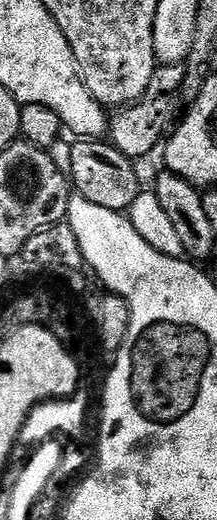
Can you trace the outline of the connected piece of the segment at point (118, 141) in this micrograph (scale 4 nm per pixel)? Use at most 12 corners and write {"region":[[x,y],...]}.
{"region":[[185,63],[158,64],[145,94],[109,117],[108,140],[138,162],[167,139]]}

